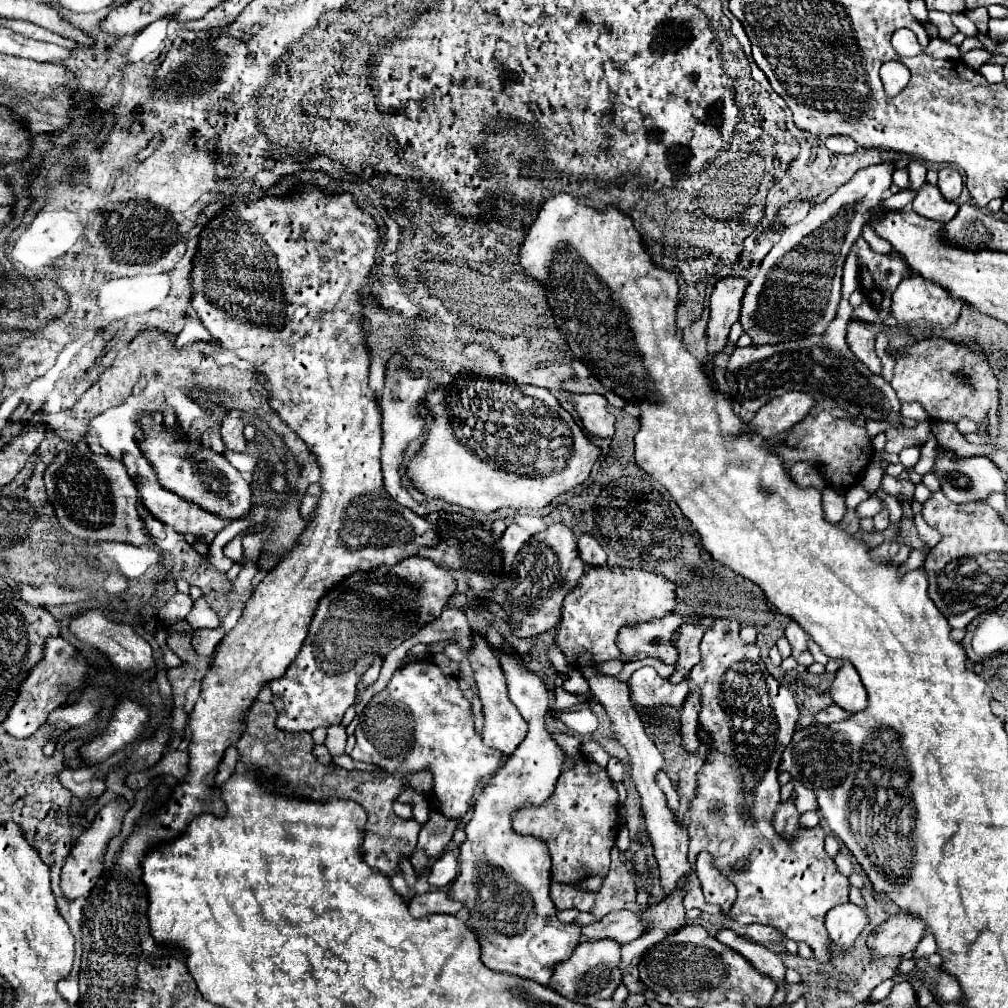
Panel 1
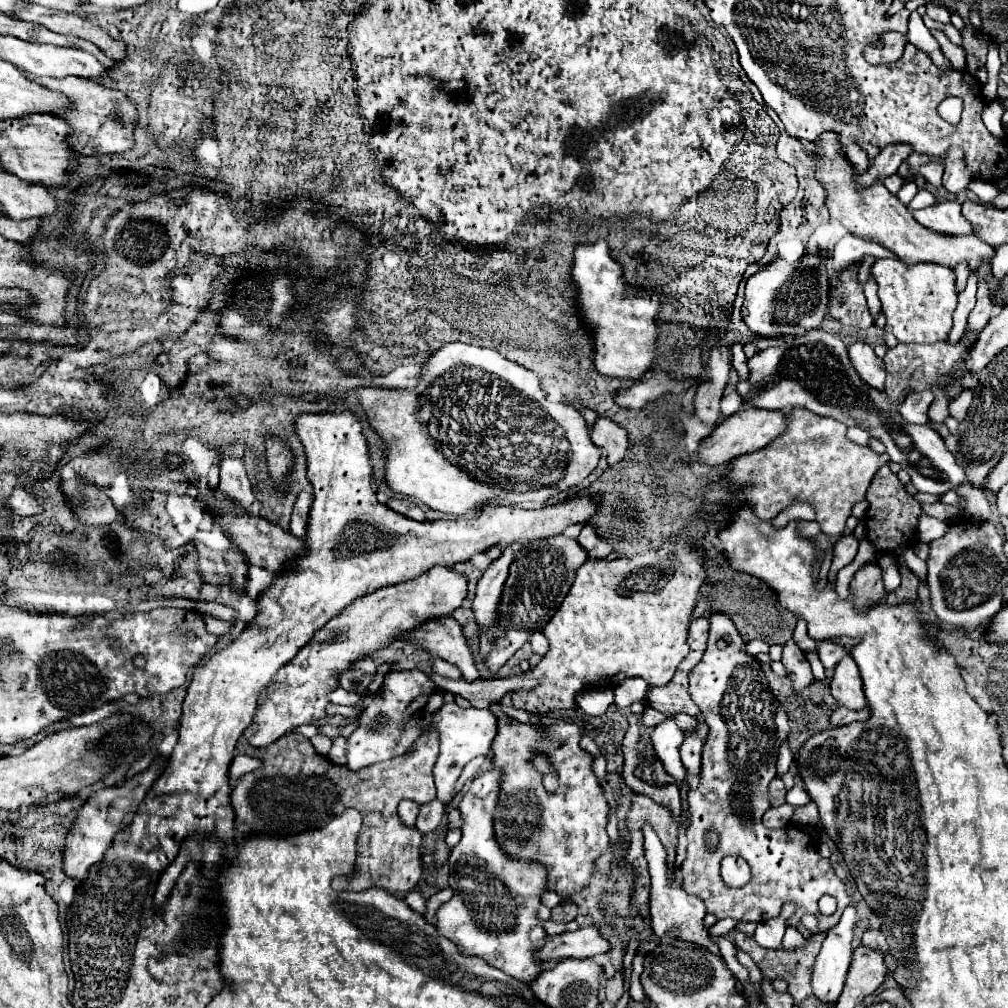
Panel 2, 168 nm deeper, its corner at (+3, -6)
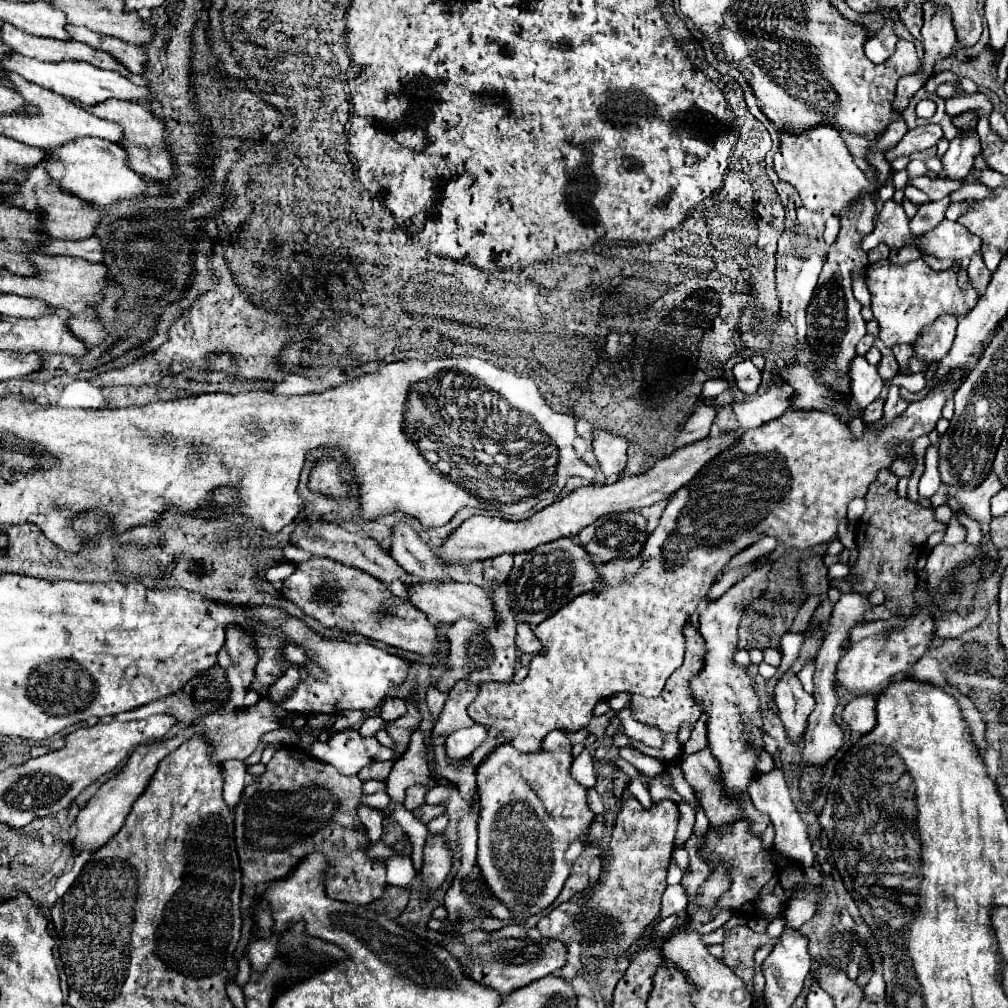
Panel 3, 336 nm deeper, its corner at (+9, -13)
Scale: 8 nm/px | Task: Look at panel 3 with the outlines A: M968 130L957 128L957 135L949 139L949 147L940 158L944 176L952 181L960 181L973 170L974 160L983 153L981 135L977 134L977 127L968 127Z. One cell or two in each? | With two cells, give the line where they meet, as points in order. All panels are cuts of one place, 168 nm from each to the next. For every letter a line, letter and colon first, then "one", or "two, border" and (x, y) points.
A: one

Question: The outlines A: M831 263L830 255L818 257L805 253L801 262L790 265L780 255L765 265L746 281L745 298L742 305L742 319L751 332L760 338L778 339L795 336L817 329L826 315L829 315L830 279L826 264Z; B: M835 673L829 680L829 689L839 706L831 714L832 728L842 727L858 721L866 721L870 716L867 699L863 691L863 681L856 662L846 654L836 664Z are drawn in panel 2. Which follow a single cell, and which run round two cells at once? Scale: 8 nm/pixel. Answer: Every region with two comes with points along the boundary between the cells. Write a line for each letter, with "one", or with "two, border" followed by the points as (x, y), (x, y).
A: one
B: two, border (839, 706), (842, 705), (853, 710), (866, 708)

